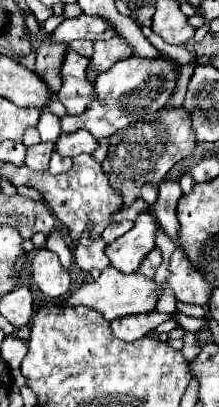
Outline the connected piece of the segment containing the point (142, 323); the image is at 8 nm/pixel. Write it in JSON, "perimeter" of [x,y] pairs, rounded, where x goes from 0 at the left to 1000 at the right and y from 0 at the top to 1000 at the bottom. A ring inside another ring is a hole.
{"perimeter":[[[676,767],[676,771],[621,771],[621,781],[539,781],[502,796],[511,821],[557,840],[612,840],[648,826],[667,826],[685,811],[703,811],[721,796],[767,786],[795,786],[785,771],[731,767]]]}

